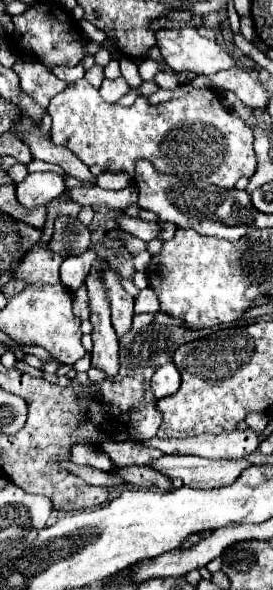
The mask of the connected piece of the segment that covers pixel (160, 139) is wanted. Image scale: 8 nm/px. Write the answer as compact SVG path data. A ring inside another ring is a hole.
M85 79L69 85L65 91L55 95L49 105L49 115L53 119L51 139L57 145L71 149L85 165L101 165L107 171L123 171L131 175L131 163L137 159L149 159L153 167L161 173L177 175L181 179L205 181L225 189L233 189L241 177L253 177L257 169L257 157L253 151L253 133L251 129L233 113L229 113L219 95L213 89L193 89L181 99L171 99L161 105L151 105L147 97L137 97L131 107L105 103L95 87L91 87Z

